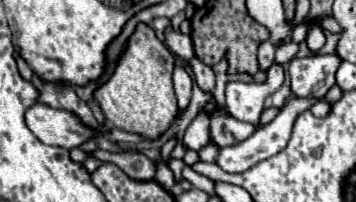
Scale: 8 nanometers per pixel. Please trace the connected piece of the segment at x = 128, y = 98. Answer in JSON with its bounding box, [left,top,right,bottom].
[95,23,177,141]

